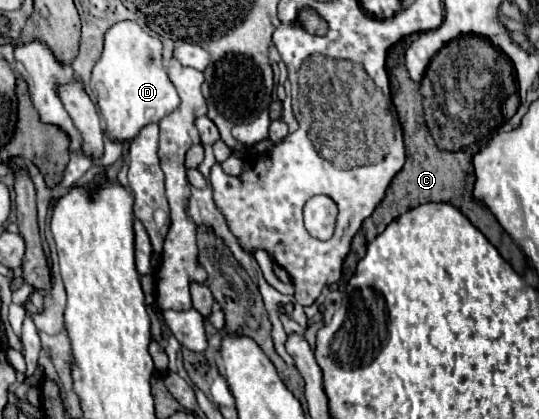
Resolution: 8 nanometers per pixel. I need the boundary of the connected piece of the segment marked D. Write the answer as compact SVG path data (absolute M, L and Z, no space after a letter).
M122 20L106 30L104 52L96 62L90 88L98 100L100 114L106 122L106 134L112 140L132 140L138 130L150 122L160 122L178 104L180 96L162 66L162 42L146 34L136 22Z

